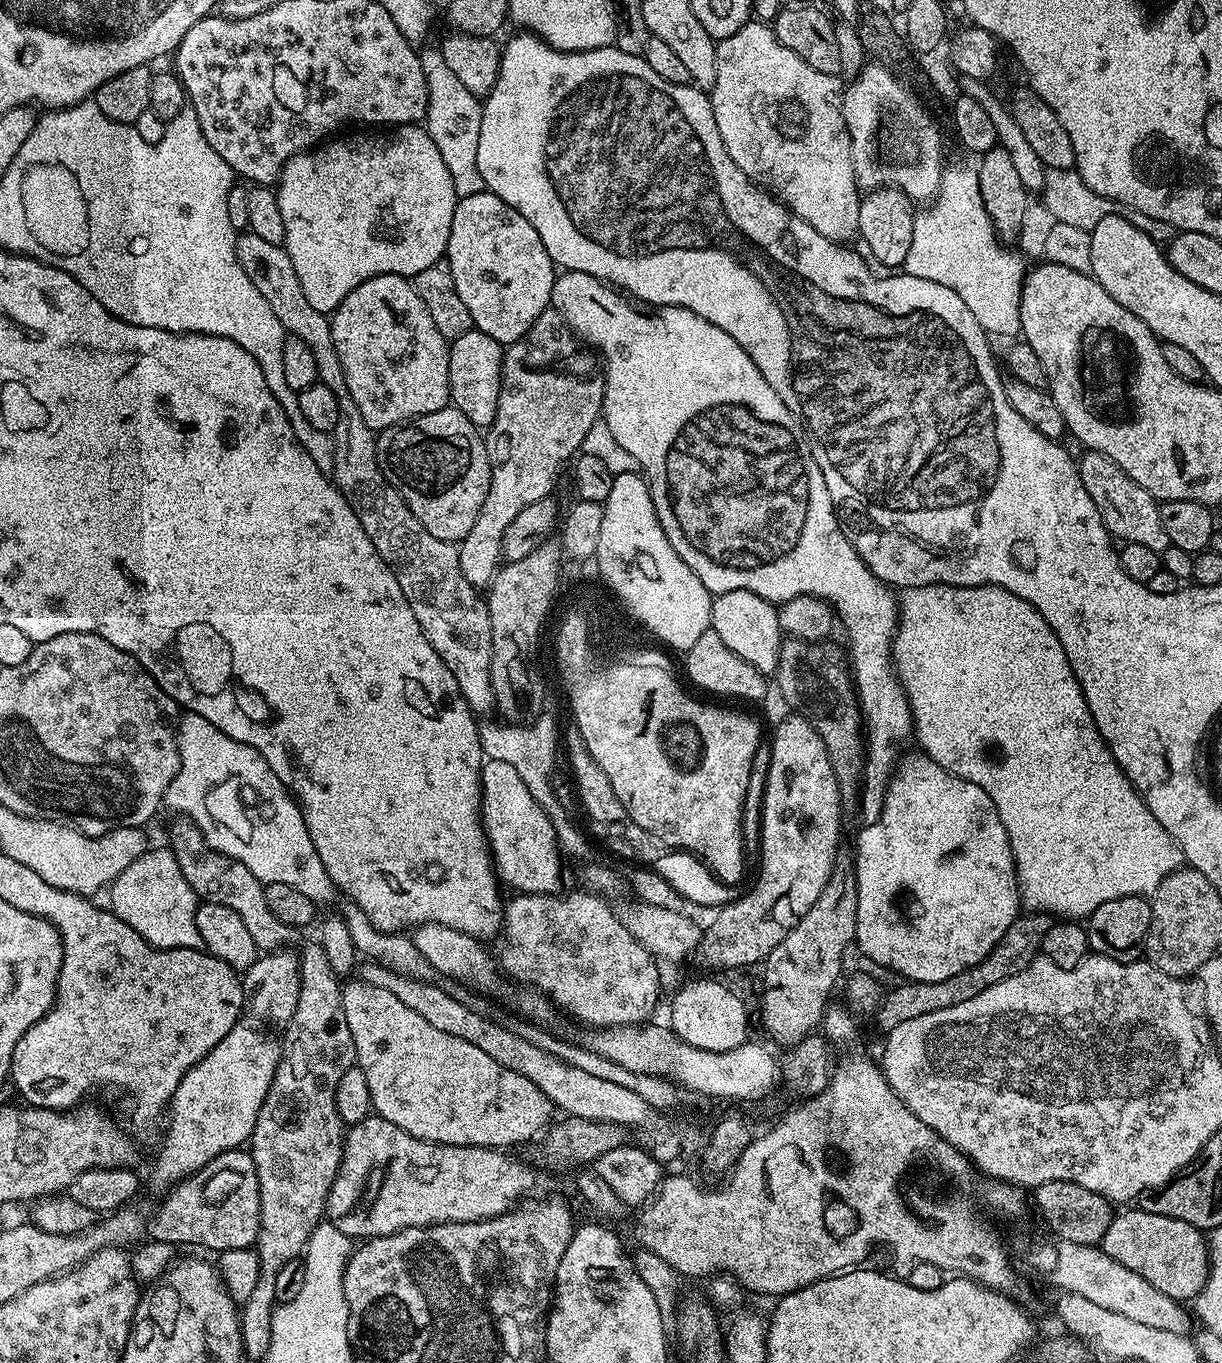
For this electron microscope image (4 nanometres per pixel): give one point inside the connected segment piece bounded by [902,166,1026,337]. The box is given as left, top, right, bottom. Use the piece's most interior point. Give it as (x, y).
(954, 242)

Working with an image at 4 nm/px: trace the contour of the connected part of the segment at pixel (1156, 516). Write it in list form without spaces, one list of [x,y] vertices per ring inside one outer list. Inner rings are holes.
[[[1088,450],[1083,454],[1085,456],[1078,460],[1082,486],[1086,486],[1086,494],[1094,498],[1094,506],[1098,506],[1108,535],[1120,542],[1147,546],[1149,550],[1161,554],[1165,552],[1170,545],[1166,530],[1162,530],[1160,504],[1157,500],[1149,492],[1142,490],[1142,486],[1138,486],[1138,482],[1134,482],[1130,474],[1126,474],[1102,453]]]

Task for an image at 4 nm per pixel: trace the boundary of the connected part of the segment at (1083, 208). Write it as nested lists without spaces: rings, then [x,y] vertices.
[[[1051,169],[1047,171],[1045,173],[1042,199],[1044,199],[1044,206],[1051,215],[1051,219],[1088,231],[1092,231],[1094,226],[1102,222],[1103,218],[1112,215],[1123,215],[1132,226],[1138,227],[1138,230],[1142,230],[1151,240],[1159,244],[1167,244],[1179,232],[1179,229],[1170,225],[1170,222],[1152,218],[1148,214],[1143,214],[1142,211],[1126,208],[1124,203],[1094,193],[1094,190],[1090,190],[1082,182],[1080,173],[1073,169]]]

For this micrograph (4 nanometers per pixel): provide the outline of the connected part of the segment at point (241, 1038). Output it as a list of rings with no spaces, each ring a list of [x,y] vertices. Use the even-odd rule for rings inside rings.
[[[238,1022],[202,1058],[187,1074],[178,1082],[178,1090],[174,1090],[170,1101],[170,1115],[168,1120],[168,1133],[164,1136],[164,1145],[160,1148],[160,1153],[156,1156],[156,1169],[152,1172],[152,1188],[157,1194],[169,1192],[175,1184],[185,1180],[187,1176],[192,1176],[202,1166],[206,1166],[218,1154],[230,1152],[247,1145],[252,1139],[252,1131],[258,1122],[258,1110],[262,1110],[262,1102],[274,1082],[274,1074],[278,1070],[278,1062],[282,1055],[282,1044],[268,1032],[263,1032],[260,1028],[251,1028],[245,1022]]]

